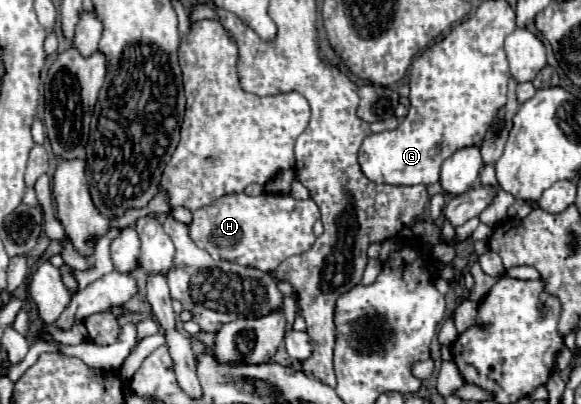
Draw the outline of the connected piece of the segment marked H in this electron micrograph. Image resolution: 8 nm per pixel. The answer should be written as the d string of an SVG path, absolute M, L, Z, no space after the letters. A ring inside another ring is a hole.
M240 192L226 194L212 204L198 208L188 228L196 246L204 248L212 258L274 272L280 262L306 252L314 244L316 236L312 226L318 218L320 214L314 200L296 200L288 194L248 196Z

